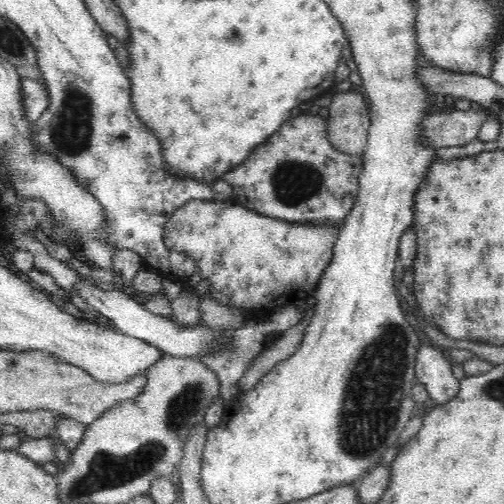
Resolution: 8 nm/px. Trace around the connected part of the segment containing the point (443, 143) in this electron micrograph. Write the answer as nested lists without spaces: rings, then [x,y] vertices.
[[[473,106],[469,111],[444,111],[435,113],[422,122],[420,141],[435,150],[463,146],[467,141],[477,140],[483,122],[490,116],[481,107]]]

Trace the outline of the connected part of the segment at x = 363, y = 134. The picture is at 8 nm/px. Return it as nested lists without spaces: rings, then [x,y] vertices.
[[[350,90],[331,91],[329,95],[331,95],[331,103],[329,117],[326,119],[326,130],[330,143],[336,150],[362,156],[367,146],[367,136],[371,125],[369,105],[364,102],[362,94]]]

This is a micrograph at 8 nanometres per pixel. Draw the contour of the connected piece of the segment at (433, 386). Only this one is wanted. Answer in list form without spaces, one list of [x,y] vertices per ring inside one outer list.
[[[420,343],[416,354],[415,373],[436,404],[450,402],[458,395],[460,382],[454,378],[450,362],[444,358],[438,347]]]

